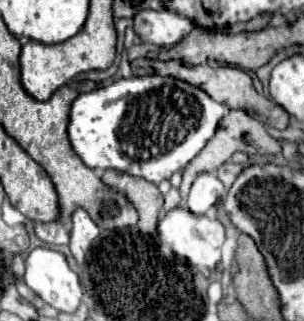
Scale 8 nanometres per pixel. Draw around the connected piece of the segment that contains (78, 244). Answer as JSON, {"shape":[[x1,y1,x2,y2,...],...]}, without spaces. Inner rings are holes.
{"shape":[[77,208,73,212,73,230,71,230,69,246,77,264,85,260,85,254,91,248,91,242,99,236,99,232,101,228,91,220,91,216,83,208]]}

